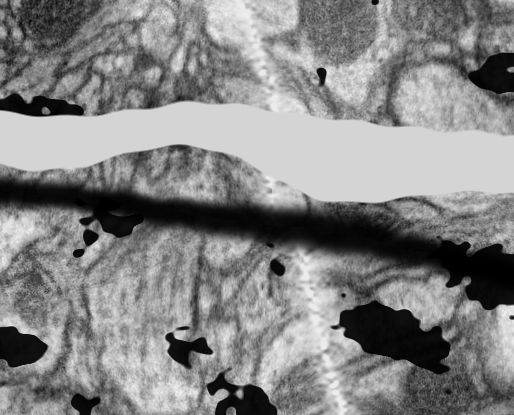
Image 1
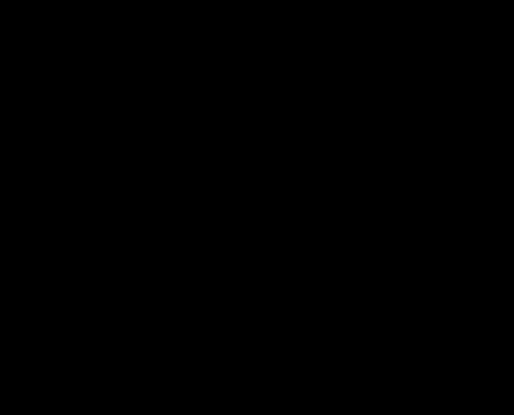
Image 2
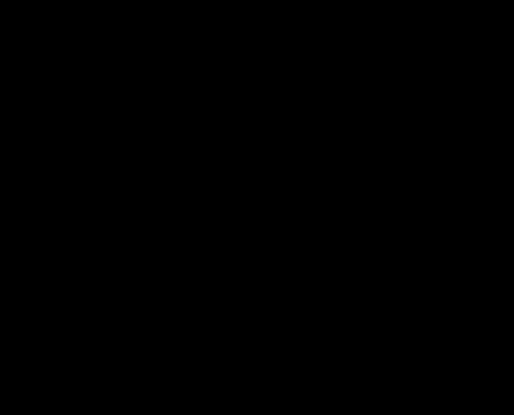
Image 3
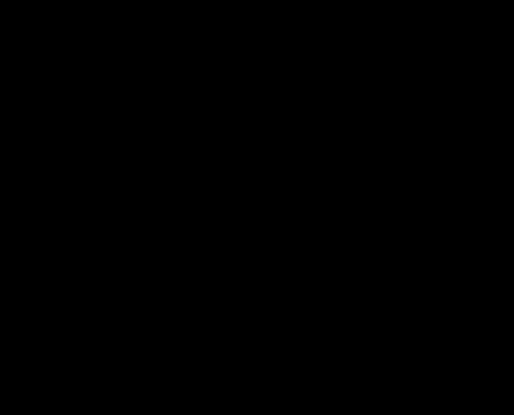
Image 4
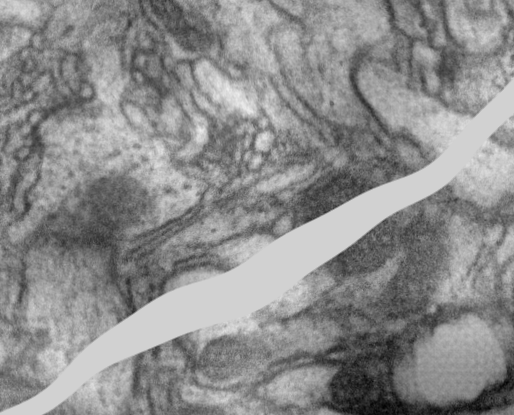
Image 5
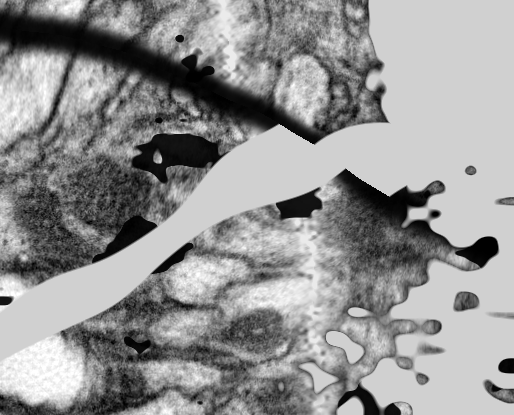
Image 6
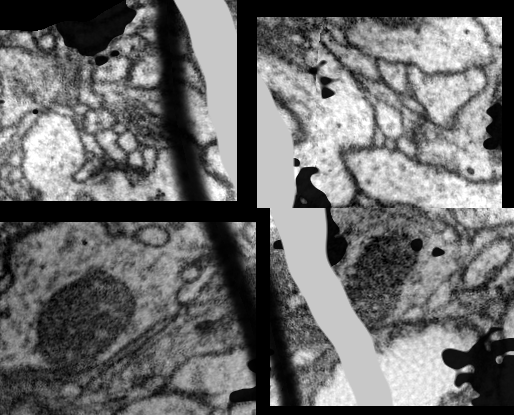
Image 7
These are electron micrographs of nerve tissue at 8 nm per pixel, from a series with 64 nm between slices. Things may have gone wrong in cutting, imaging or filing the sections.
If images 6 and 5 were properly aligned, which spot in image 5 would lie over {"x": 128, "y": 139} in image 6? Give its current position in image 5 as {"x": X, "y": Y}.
{"x": 316, "y": 167}

